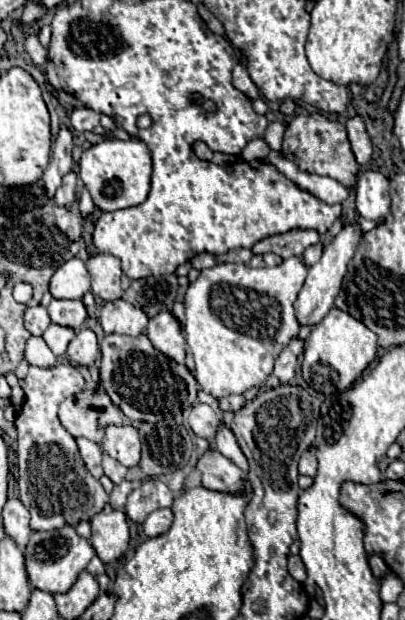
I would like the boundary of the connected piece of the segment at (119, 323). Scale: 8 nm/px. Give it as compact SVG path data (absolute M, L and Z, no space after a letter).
M119 298L117 302L107 302L101 310L101 326L105 334L119 332L119 334L137 336L145 332L147 320L149 316L139 306L133 306L123 298Z

